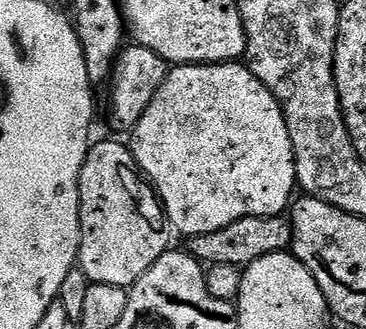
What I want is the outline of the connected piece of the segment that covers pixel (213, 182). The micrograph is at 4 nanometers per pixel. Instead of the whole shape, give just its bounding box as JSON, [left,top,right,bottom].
[130,62,298,240]

